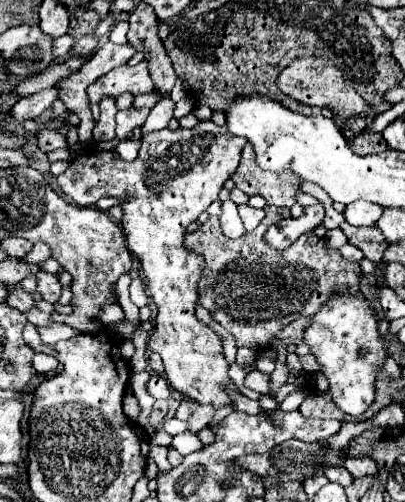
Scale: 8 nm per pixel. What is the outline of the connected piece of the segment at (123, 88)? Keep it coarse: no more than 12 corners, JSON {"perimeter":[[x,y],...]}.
{"perimeter":[[149,61],[115,67],[89,85],[89,101],[103,95],[149,93]]}

